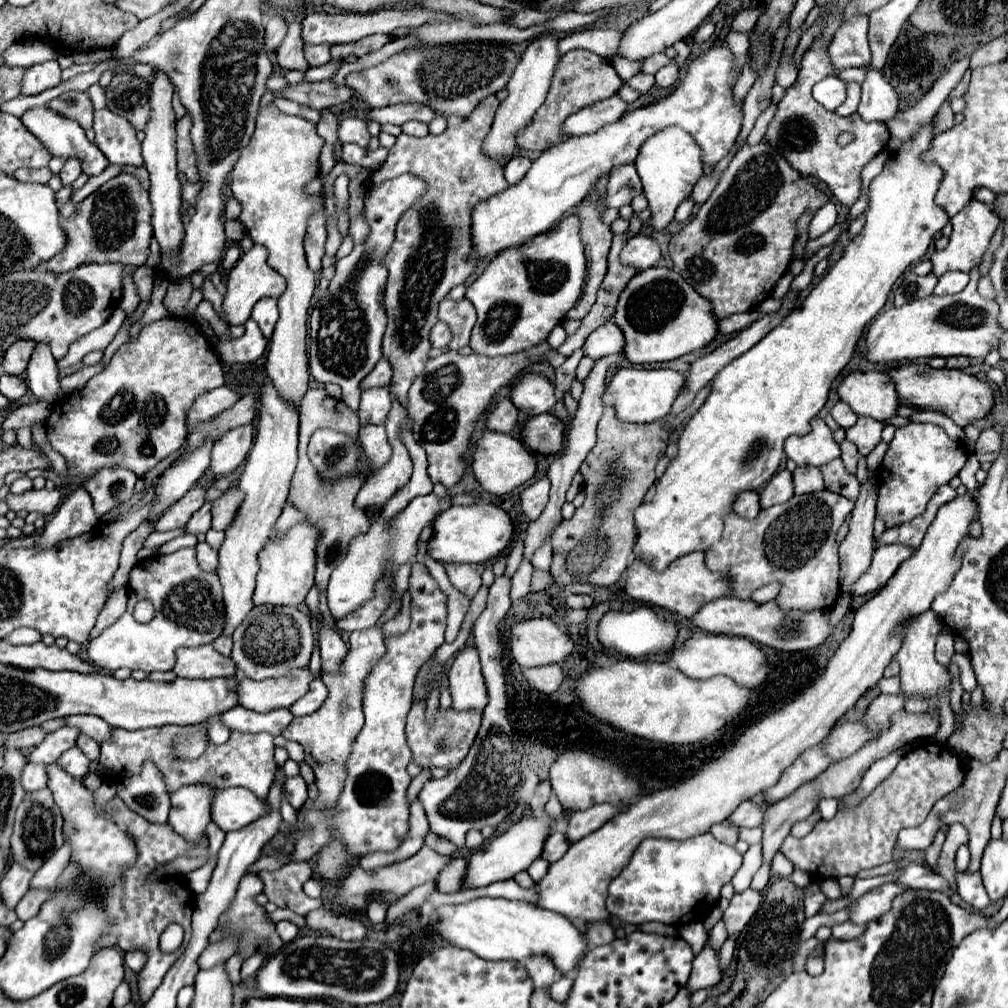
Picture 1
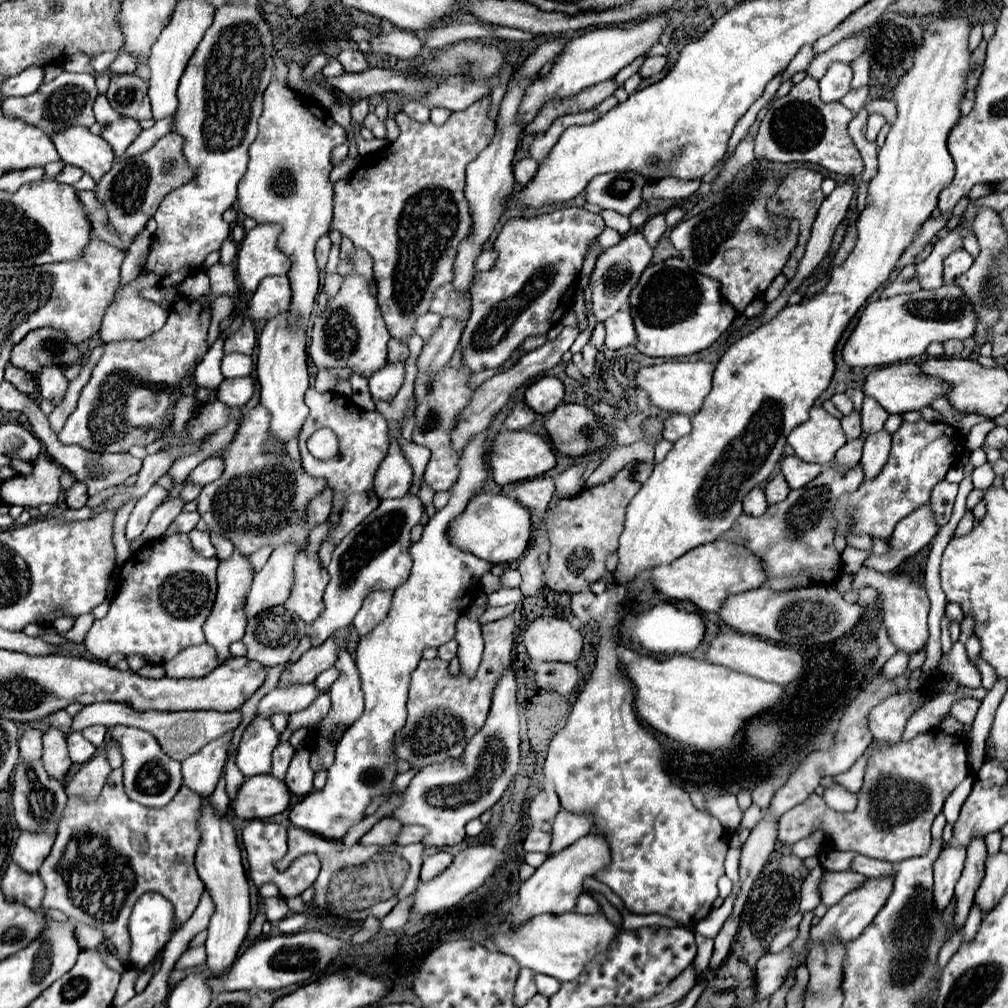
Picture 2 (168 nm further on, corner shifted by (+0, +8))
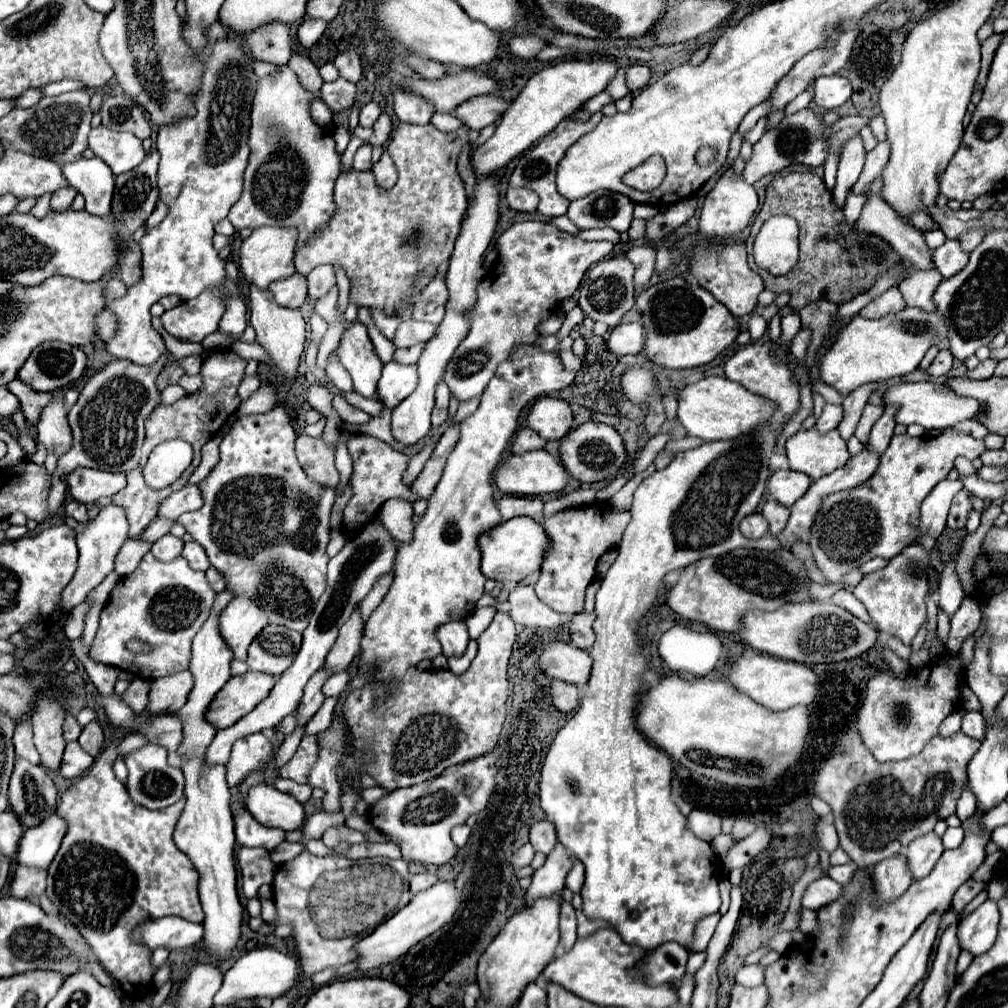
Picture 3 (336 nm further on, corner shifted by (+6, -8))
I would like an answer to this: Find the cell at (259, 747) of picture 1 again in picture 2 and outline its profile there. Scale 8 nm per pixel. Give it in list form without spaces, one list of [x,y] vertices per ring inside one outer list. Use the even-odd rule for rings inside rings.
[[[255,718],[243,732],[237,766],[249,778],[257,774],[271,774],[271,752],[279,744],[279,736],[269,718]]]

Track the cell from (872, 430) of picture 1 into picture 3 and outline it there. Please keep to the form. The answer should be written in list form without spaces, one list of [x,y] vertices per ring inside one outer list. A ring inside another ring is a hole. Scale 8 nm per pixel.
[[[867,404],[867,406],[865,406],[863,416],[861,416],[861,420],[859,420],[859,426],[857,426],[857,432],[855,432],[855,436],[859,438],[859,442],[861,442],[861,444],[865,444],[865,442],[867,442],[869,432],[871,432],[873,424],[879,420],[879,416],[881,416],[881,414],[883,414],[883,406],[871,406],[871,404]]]

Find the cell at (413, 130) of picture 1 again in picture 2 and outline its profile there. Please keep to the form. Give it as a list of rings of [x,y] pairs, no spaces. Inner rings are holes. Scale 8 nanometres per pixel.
[[[409,100],[405,106],[403,106],[405,114],[417,122],[427,122],[429,120],[429,106],[425,106],[423,102],[417,102],[417,100]]]

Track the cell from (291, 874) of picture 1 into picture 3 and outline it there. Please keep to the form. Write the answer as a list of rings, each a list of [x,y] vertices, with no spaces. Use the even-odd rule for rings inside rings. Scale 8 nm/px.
[[[241,848],[237,862],[243,874],[243,894],[253,898],[263,884],[271,884],[275,878],[275,864],[269,860],[271,854],[265,848]]]

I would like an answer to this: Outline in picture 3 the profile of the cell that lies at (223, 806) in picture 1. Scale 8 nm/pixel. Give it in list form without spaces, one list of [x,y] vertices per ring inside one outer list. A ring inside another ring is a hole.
[[[257,784],[249,788],[245,808],[259,824],[269,828],[283,828],[289,832],[301,828],[305,822],[303,806],[289,794],[283,794],[267,784]]]

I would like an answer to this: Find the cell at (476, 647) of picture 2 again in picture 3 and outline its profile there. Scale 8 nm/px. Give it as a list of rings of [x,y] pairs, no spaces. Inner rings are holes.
[[[449,622],[449,624],[443,624],[439,630],[437,630],[437,638],[443,646],[443,654],[447,658],[459,658],[465,654],[465,648],[467,648],[467,642],[469,642],[469,634],[467,634],[467,626],[465,622]]]

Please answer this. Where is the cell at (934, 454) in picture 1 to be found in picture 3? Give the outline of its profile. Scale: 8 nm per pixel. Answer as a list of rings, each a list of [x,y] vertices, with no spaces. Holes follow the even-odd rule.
[[[955,432],[927,440],[911,438],[907,434],[893,436],[889,448],[879,460],[875,474],[863,486],[859,484],[853,490],[831,494],[823,500],[817,512],[815,524],[811,528],[809,548],[825,578],[829,582],[837,582],[847,570],[861,566],[875,556],[885,560],[897,556],[915,540],[919,506],[927,494],[947,478],[953,468],[953,460],[961,454],[971,454],[971,460],[975,460],[983,450],[983,440]],[[873,514],[877,522],[873,522]]]

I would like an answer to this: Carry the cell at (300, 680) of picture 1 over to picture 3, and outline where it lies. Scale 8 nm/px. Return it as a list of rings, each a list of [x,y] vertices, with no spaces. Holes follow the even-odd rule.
[[[353,612],[353,616],[341,626],[339,638],[335,640],[331,652],[327,654],[323,668],[327,668],[333,674],[343,672],[359,652],[361,634],[363,634],[363,622],[359,618],[359,612]]]

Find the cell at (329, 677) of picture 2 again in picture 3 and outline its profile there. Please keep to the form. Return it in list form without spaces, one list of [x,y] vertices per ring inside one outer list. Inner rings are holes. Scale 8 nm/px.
[[[347,672],[333,674],[333,676],[323,684],[323,694],[325,694],[325,696],[339,696],[339,694],[345,690],[347,682],[349,682]]]

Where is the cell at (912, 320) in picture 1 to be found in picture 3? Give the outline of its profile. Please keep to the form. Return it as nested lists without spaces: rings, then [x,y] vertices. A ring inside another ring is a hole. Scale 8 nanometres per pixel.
[[[905,308],[877,320],[853,316],[853,320],[841,328],[835,342],[821,356],[821,380],[847,396],[863,384],[905,376],[917,370],[925,352],[931,346],[947,344],[947,338],[949,326],[937,310],[925,312],[919,308]]]

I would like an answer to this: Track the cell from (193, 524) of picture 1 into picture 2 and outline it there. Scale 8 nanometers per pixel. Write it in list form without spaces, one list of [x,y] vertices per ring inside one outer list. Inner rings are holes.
[[[181,512],[173,524],[167,528],[167,536],[175,534],[175,532],[191,532],[195,528],[195,524],[199,522],[199,514],[197,512]]]

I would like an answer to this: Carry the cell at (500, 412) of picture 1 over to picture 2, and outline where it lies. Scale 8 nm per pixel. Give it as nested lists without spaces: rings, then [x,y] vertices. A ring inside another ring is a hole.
[[[517,402],[505,420],[505,428],[507,430],[523,430],[535,422],[535,416],[537,414],[525,402]]]

